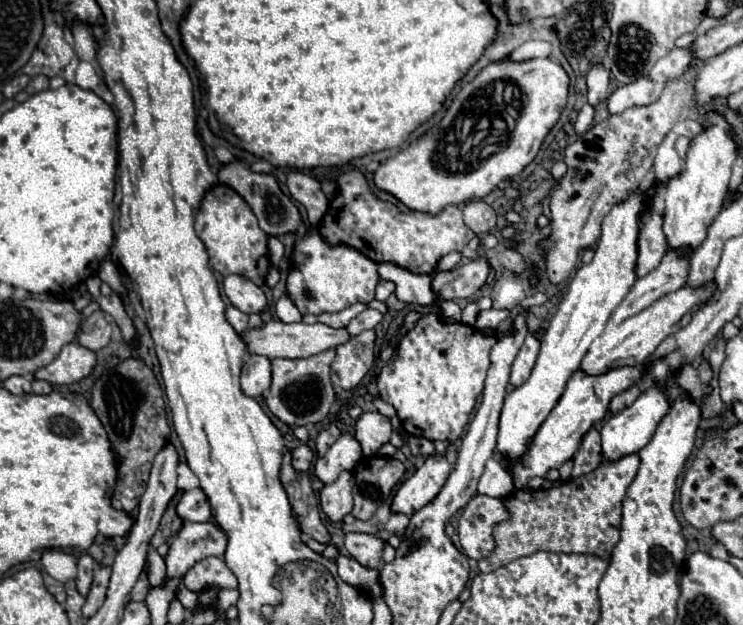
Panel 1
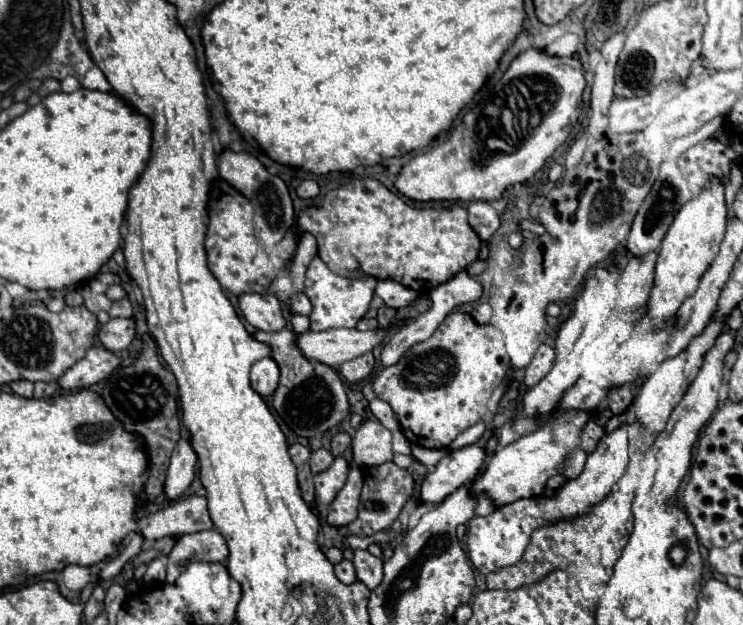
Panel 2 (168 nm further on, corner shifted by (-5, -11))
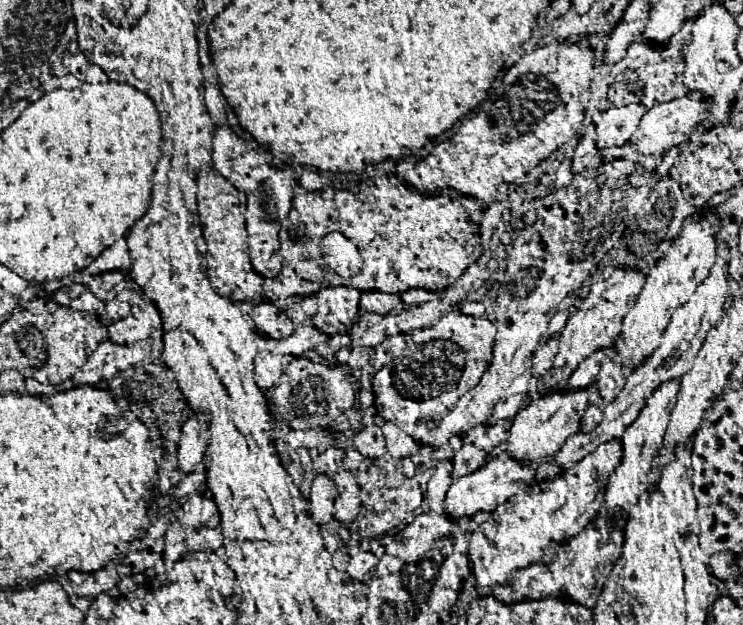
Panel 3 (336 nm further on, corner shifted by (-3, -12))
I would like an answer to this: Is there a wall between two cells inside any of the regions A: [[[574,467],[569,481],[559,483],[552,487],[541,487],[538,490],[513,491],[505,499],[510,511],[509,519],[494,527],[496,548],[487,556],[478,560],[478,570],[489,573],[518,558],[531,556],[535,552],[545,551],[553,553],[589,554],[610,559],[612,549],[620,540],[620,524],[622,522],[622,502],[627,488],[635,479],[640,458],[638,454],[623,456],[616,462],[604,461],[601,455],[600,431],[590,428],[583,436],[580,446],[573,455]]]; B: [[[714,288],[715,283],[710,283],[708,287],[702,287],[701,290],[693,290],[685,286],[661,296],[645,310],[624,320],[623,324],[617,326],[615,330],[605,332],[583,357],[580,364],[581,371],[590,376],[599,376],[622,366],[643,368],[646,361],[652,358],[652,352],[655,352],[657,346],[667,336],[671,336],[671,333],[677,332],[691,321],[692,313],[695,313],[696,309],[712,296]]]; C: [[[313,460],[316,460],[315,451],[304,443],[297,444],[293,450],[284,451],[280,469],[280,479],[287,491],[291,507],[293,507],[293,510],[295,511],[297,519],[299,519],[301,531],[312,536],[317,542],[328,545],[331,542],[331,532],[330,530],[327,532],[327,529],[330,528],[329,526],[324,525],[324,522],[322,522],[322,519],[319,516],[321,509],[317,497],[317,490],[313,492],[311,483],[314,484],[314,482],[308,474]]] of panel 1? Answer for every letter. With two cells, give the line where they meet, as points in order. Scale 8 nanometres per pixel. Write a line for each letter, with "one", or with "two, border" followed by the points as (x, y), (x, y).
A: two, border (603, 461), (582, 476), (579, 475), (576, 478), (570, 479)
B: one
C: two, border (292, 450), (291, 464), (296, 469), (307, 473)

